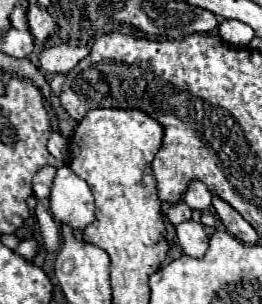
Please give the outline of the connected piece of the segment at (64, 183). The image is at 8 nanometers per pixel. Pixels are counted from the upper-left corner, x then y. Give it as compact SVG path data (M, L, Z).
M61 165L51 187L51 213L73 229L85 229L95 219L95 205L89 185L69 165Z

